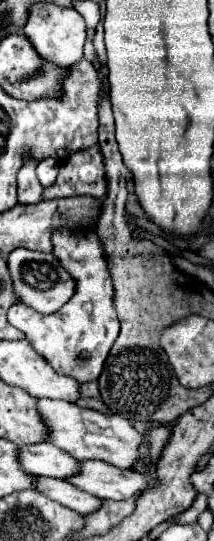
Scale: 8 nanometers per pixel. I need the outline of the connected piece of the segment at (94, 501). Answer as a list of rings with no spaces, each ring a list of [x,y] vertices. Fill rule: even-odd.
[[[42,476],[42,488],[38,488],[38,490],[44,492],[50,500],[56,500],[62,506],[66,506],[82,516],[88,516],[102,506],[102,500],[98,496],[92,496],[92,494],[80,490],[74,484],[68,484],[66,480],[54,480],[54,478]]]

